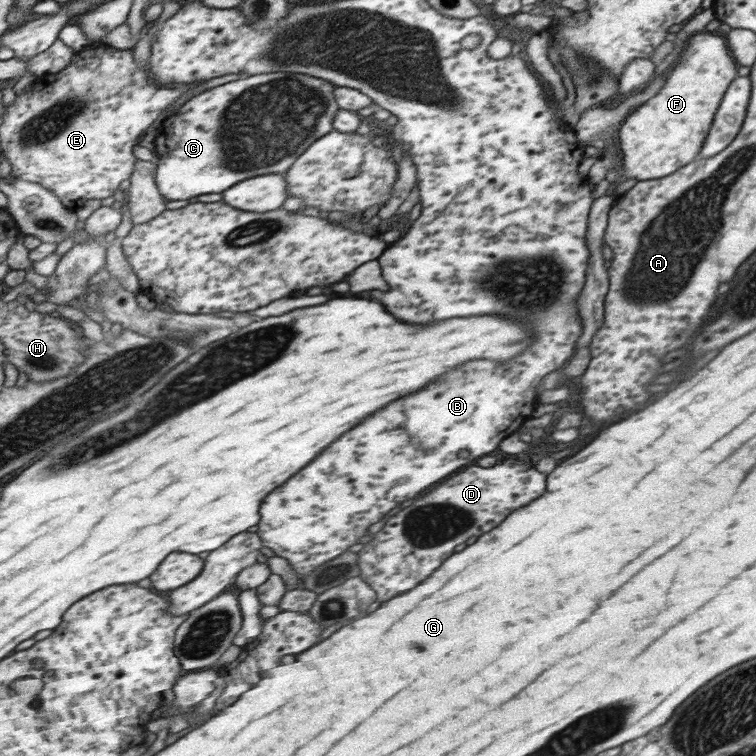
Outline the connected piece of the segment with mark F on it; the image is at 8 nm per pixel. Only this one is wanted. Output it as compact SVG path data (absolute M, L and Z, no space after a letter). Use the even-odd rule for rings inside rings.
M711 34L691 36L685 52L680 52L670 68L673 72L661 90L631 112L619 126L617 140L623 154L620 165L623 178L658 179L689 164L705 140L719 100L735 78L735 64L729 58L725 42Z

